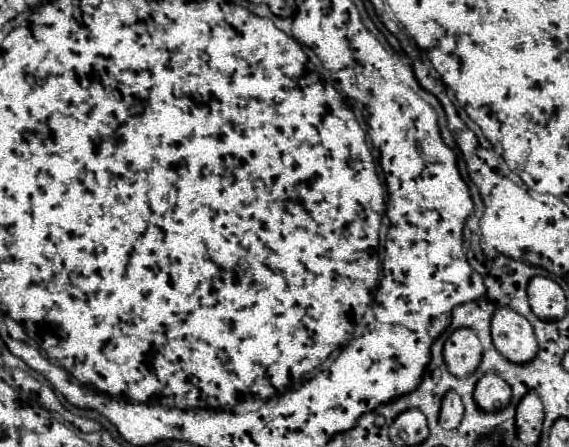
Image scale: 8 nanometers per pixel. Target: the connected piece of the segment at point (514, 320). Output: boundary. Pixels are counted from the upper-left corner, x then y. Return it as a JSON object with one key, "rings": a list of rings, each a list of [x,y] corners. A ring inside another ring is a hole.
{"rings":[[[496,308],[492,316],[492,338],[496,348],[514,362],[526,362],[538,352],[534,328],[514,308]]]}

